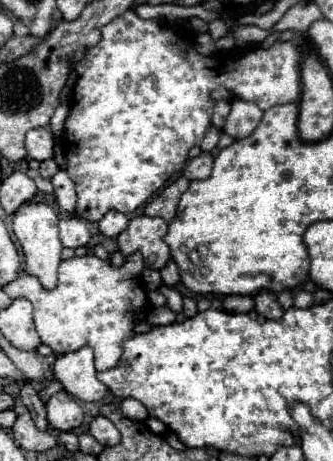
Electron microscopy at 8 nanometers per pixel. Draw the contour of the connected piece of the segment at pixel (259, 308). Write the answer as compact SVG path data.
M261 289L255 297L255 311L267 319L279 319L283 315L283 309L281 305L277 303L277 295L273 291L267 291L267 289Z

